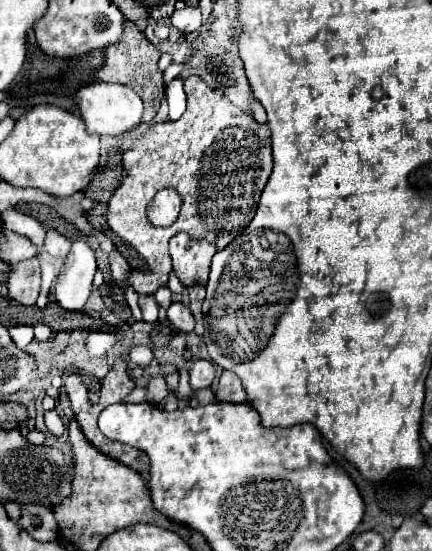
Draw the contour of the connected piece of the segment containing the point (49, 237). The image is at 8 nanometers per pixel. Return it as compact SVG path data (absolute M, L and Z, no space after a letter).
M54 230L46 233L44 248L55 257L64 259L70 251L71 244L71 241L66 236Z

